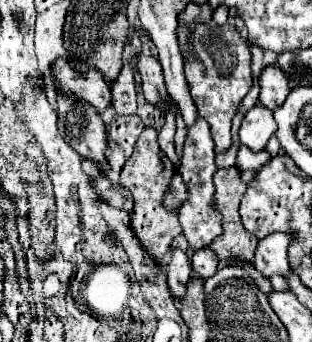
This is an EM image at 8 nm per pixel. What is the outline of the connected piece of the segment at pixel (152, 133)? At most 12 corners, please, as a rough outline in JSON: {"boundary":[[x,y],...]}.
{"boundary":[[144,128],[120,172],[142,250],[156,262],[182,232],[162,206],[174,164]]}

